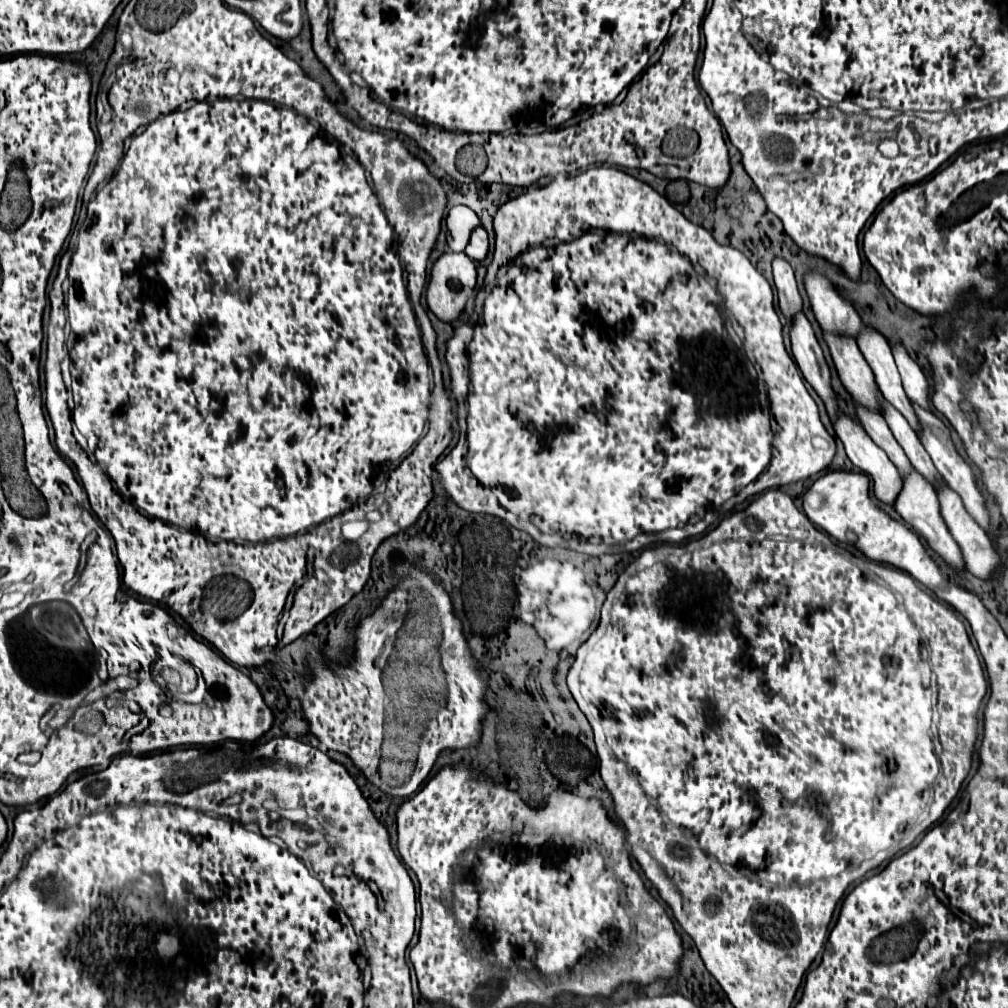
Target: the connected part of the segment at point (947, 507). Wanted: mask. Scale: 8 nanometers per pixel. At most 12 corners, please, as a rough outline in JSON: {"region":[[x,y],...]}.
{"region":[[940,487],[942,517],[968,571],[992,579],[1000,555],[958,493]]}

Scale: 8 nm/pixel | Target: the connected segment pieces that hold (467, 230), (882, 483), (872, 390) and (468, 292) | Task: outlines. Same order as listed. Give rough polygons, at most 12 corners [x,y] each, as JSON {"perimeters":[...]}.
{"perimeters":[[[458,205],[448,211],[448,247],[464,251],[480,217]],[[834,421],[848,459],[872,477],[876,499],[894,507],[902,477],[868,433]],[[824,333],[850,395],[880,413],[880,389],[856,341]],[[444,253],[426,289],[430,311],[454,323],[476,289],[466,253]]]}

